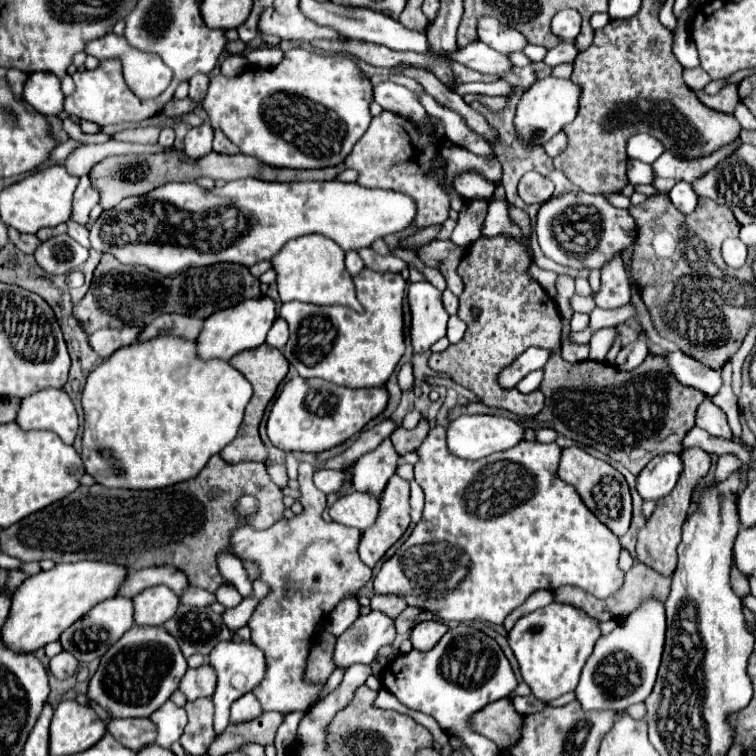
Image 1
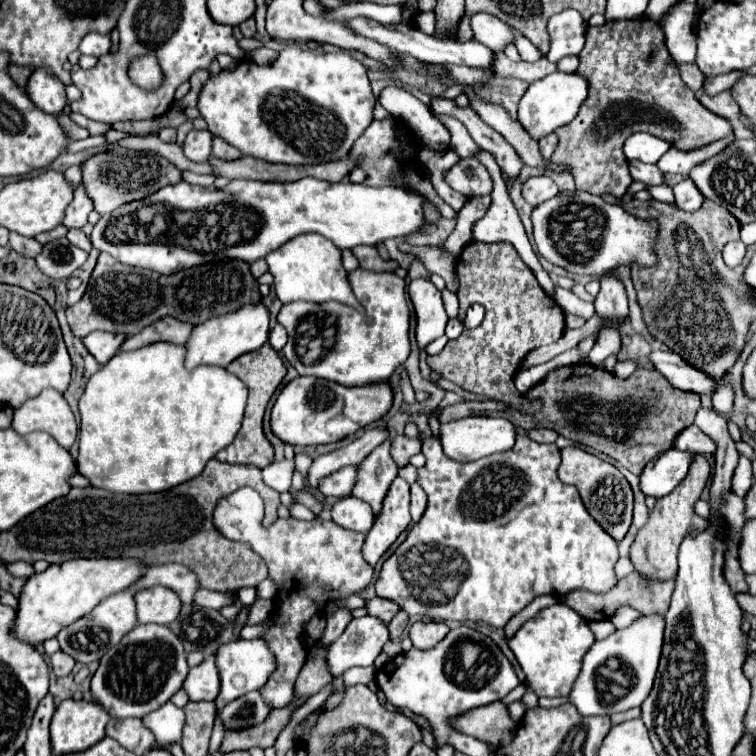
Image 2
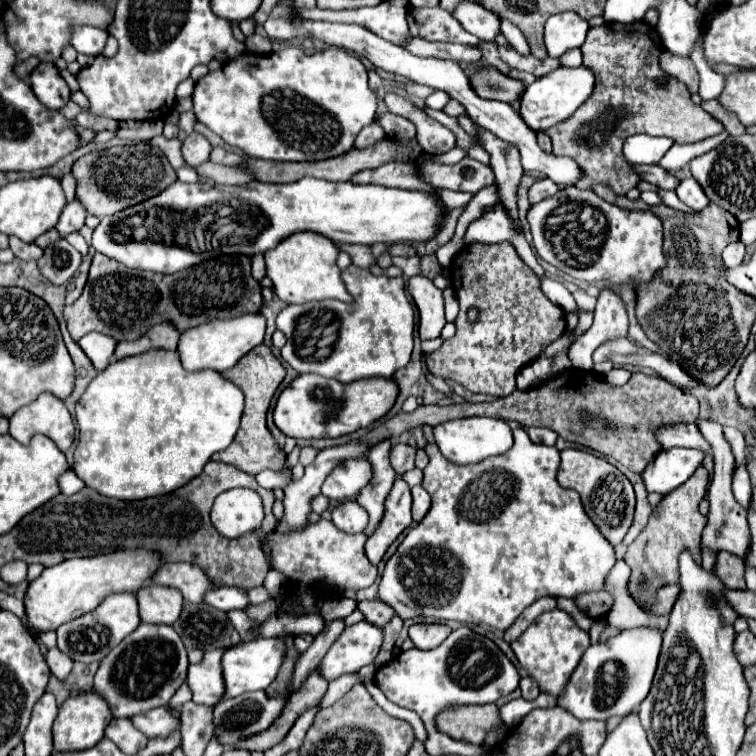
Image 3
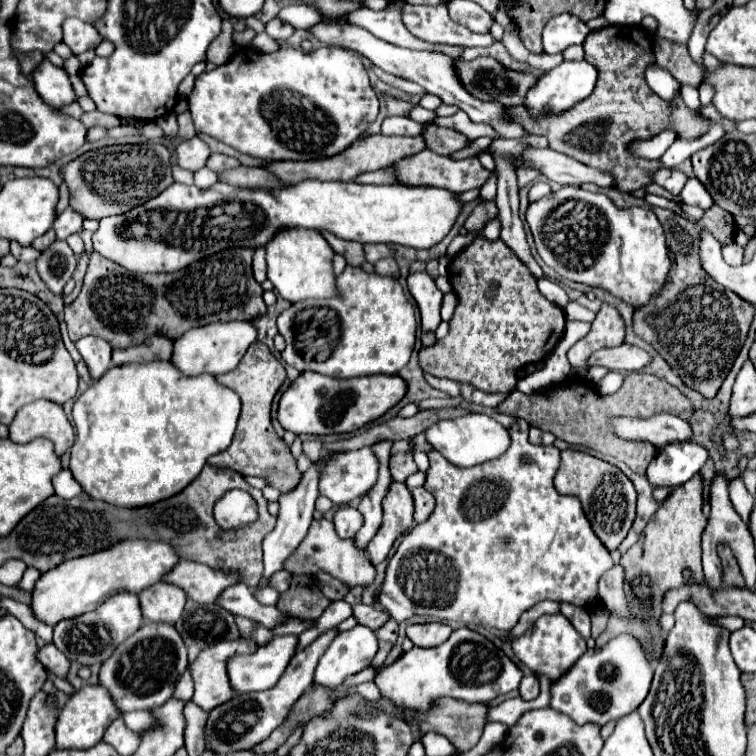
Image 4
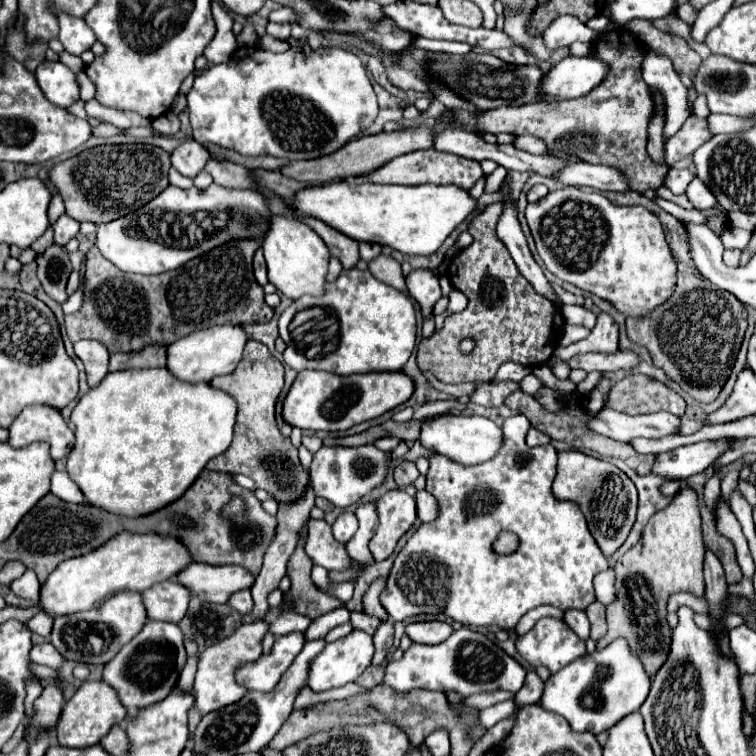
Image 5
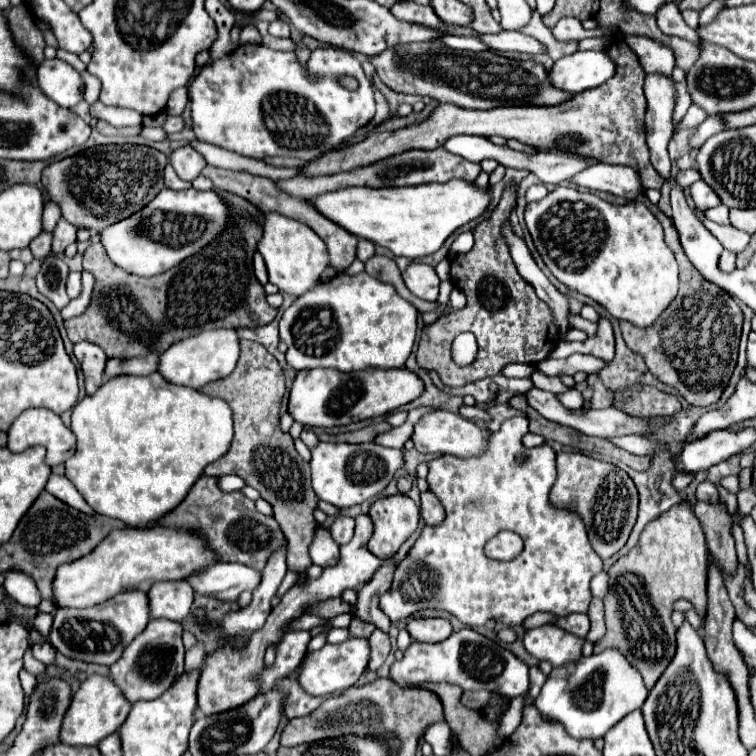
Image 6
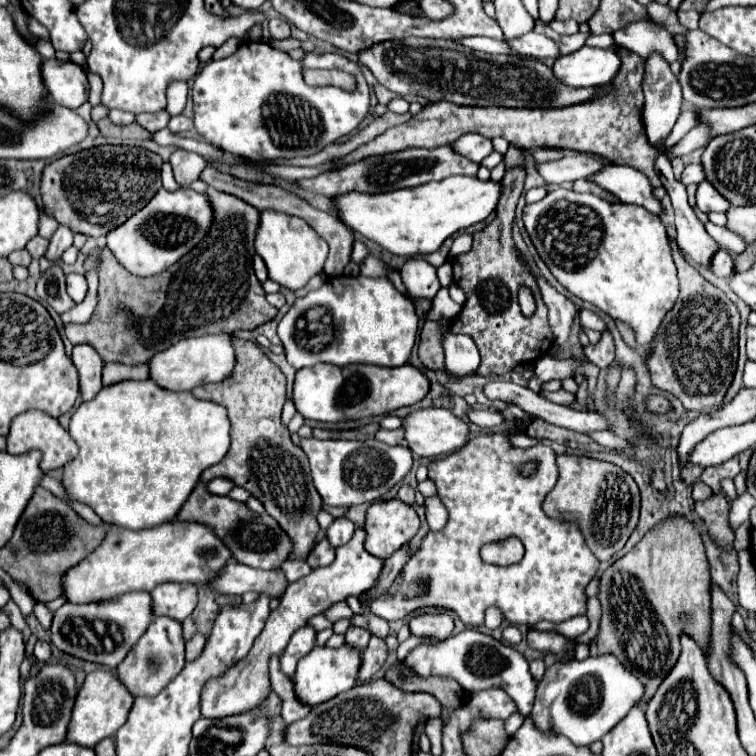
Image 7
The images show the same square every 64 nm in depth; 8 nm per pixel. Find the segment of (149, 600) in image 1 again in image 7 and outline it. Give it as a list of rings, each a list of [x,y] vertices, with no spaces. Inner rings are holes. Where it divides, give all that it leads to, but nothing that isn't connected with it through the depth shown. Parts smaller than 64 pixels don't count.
[[[166,582],[158,584],[152,592],[154,616],[168,616],[178,622],[188,618],[198,604],[198,588],[194,584]]]

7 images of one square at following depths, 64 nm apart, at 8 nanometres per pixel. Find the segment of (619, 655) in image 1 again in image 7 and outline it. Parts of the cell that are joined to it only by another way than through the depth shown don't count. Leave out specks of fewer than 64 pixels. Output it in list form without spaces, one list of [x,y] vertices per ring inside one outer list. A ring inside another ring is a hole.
[[[616,656],[586,658],[582,662],[556,662],[546,668],[538,682],[534,708],[530,712],[532,722],[540,732],[556,732],[566,736],[572,744],[588,746],[608,734],[636,702],[642,698],[644,686],[632,672],[628,672]]]

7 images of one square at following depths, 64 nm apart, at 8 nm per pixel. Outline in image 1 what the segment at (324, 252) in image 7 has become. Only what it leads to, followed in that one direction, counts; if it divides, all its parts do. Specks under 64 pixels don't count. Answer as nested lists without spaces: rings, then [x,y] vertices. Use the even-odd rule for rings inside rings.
[[[312,234],[312,236],[300,236],[296,240],[290,240],[288,244],[284,244],[282,252],[278,252],[276,258],[272,258],[272,268],[278,274],[276,284],[282,302],[300,300],[300,302],[310,302],[320,306],[342,304],[356,312],[362,312],[362,306],[356,300],[352,276],[344,266],[344,250],[336,248],[336,244],[332,244],[332,240],[328,240],[326,236]]]

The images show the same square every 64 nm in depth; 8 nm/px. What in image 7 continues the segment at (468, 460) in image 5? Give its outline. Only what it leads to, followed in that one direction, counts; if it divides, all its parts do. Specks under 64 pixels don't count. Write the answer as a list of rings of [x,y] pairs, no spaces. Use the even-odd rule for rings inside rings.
[[[444,408],[412,410],[404,420],[404,440],[418,456],[446,456],[460,450],[468,438],[468,426]]]

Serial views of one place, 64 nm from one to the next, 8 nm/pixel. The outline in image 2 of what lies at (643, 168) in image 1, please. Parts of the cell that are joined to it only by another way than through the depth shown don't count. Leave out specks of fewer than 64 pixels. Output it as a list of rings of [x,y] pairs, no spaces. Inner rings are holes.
[[[632,160],[630,162],[630,174],[634,180],[640,180],[648,186],[658,186],[658,184],[666,182],[664,174],[658,170],[656,164],[640,164],[638,160]]]

